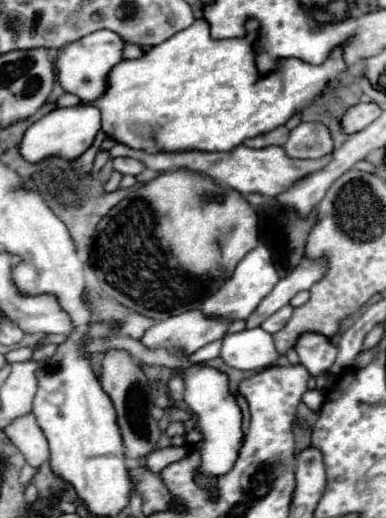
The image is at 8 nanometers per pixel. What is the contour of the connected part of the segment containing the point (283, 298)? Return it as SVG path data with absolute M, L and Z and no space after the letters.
M302 258L300 266L294 268L288 276L284 276L274 286L274 290L260 302L260 306L250 314L250 318L246 320L246 330L260 326L268 316L272 316L276 310L286 306L294 294L298 294L300 290L310 290L310 286L314 282L318 282L324 274L326 274L326 260L324 258L316 260L316 262Z

